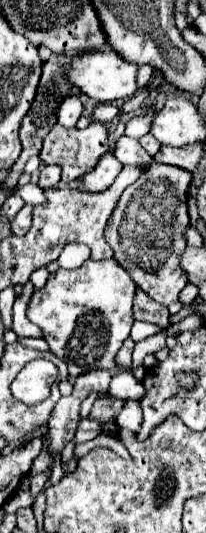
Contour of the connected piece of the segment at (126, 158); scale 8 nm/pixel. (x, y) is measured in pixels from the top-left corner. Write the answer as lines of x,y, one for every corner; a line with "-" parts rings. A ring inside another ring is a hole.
122,135
118,139
114,155
122,165
132,165
132,167
138,167
142,171
146,171
150,165
154,165
154,159
142,149
142,145
138,145
136,139
130,139
126,135

